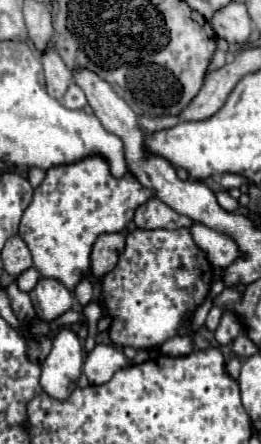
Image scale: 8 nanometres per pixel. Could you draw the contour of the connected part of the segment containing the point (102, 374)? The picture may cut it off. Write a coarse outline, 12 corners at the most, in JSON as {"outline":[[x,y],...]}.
{"outline":[[97,345],[83,365],[91,385],[107,383],[131,361],[115,345]]}

